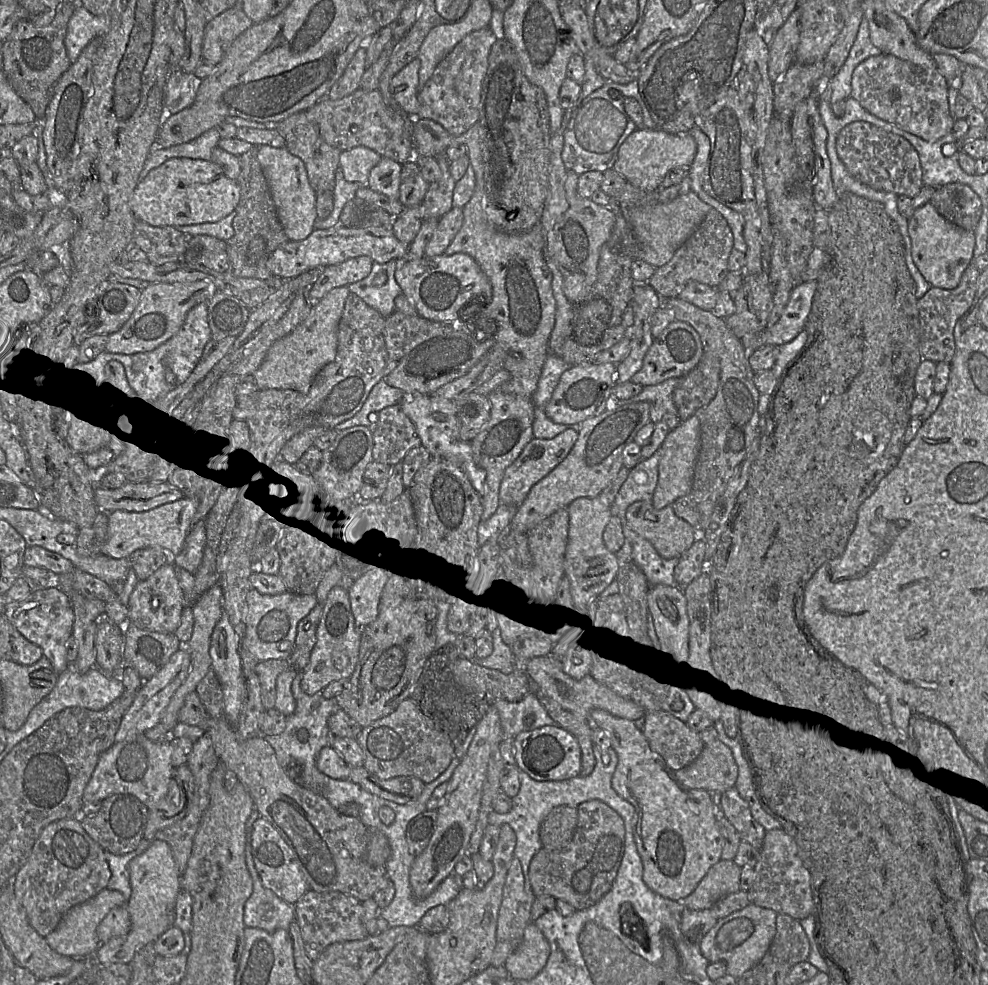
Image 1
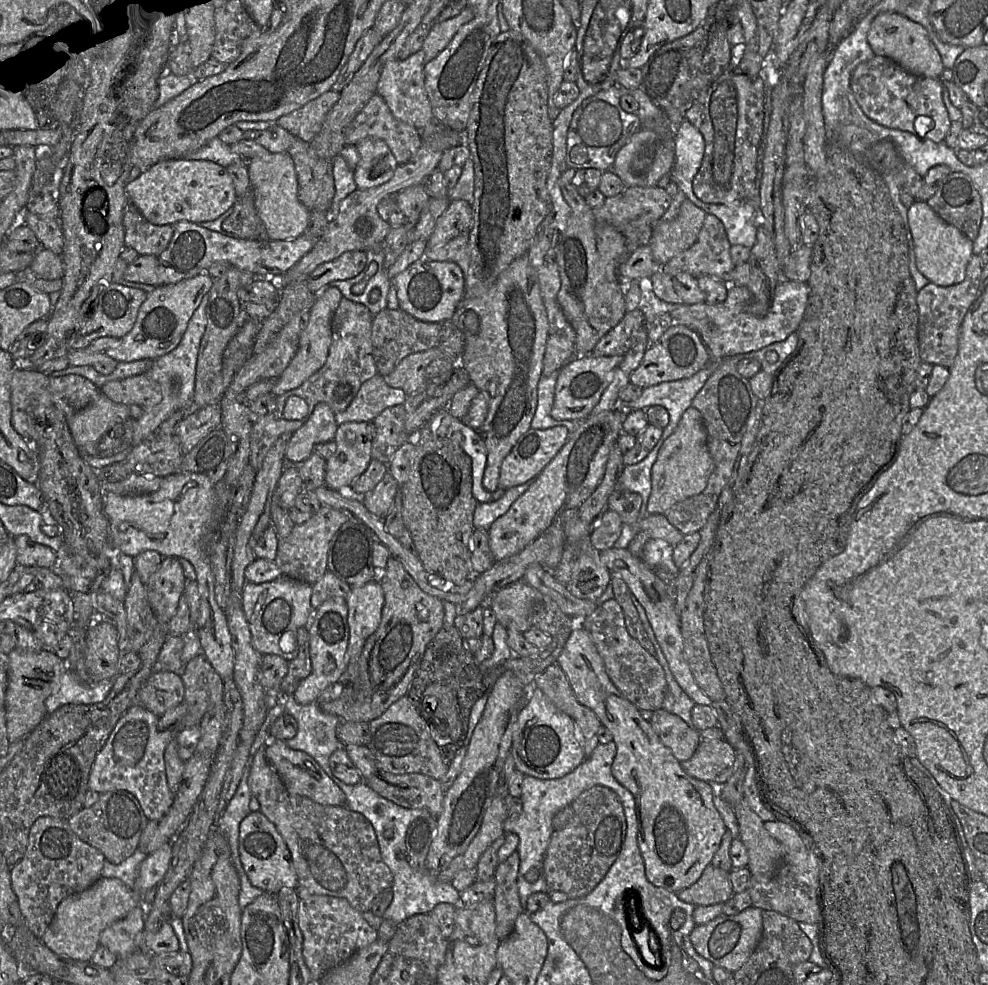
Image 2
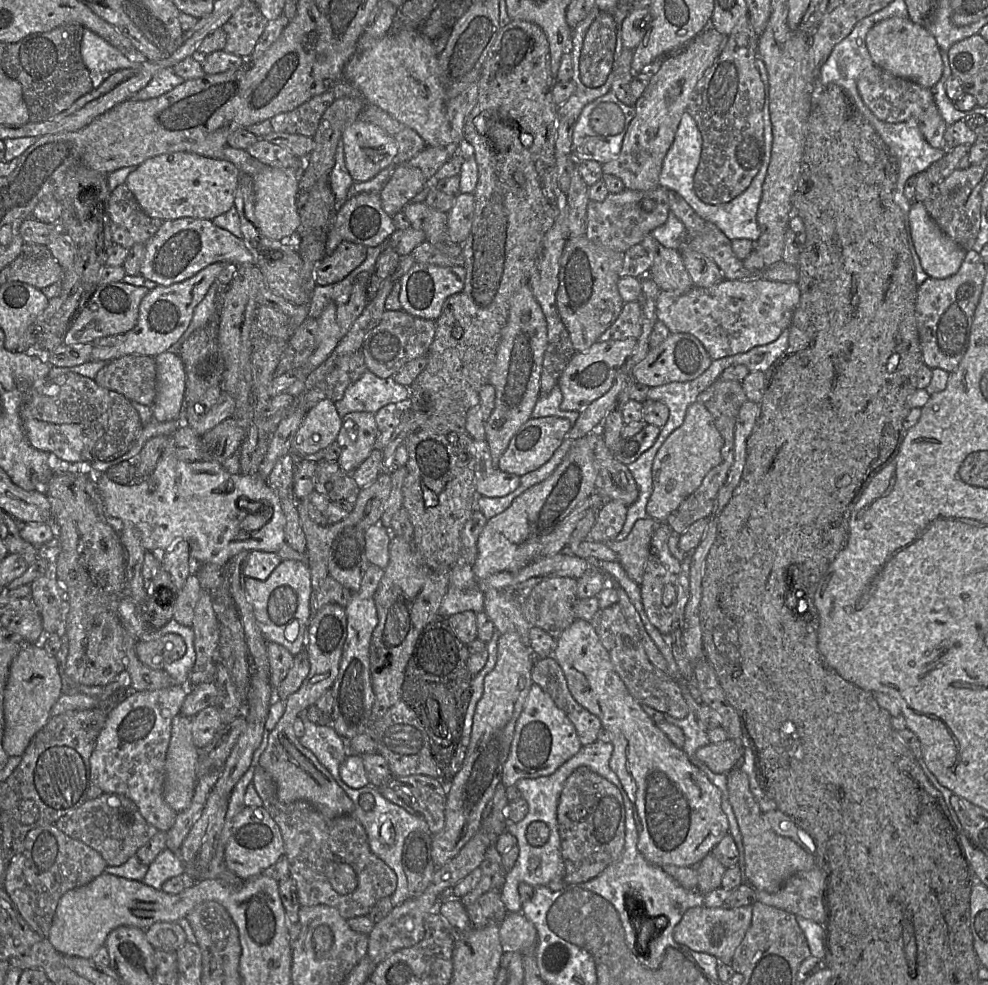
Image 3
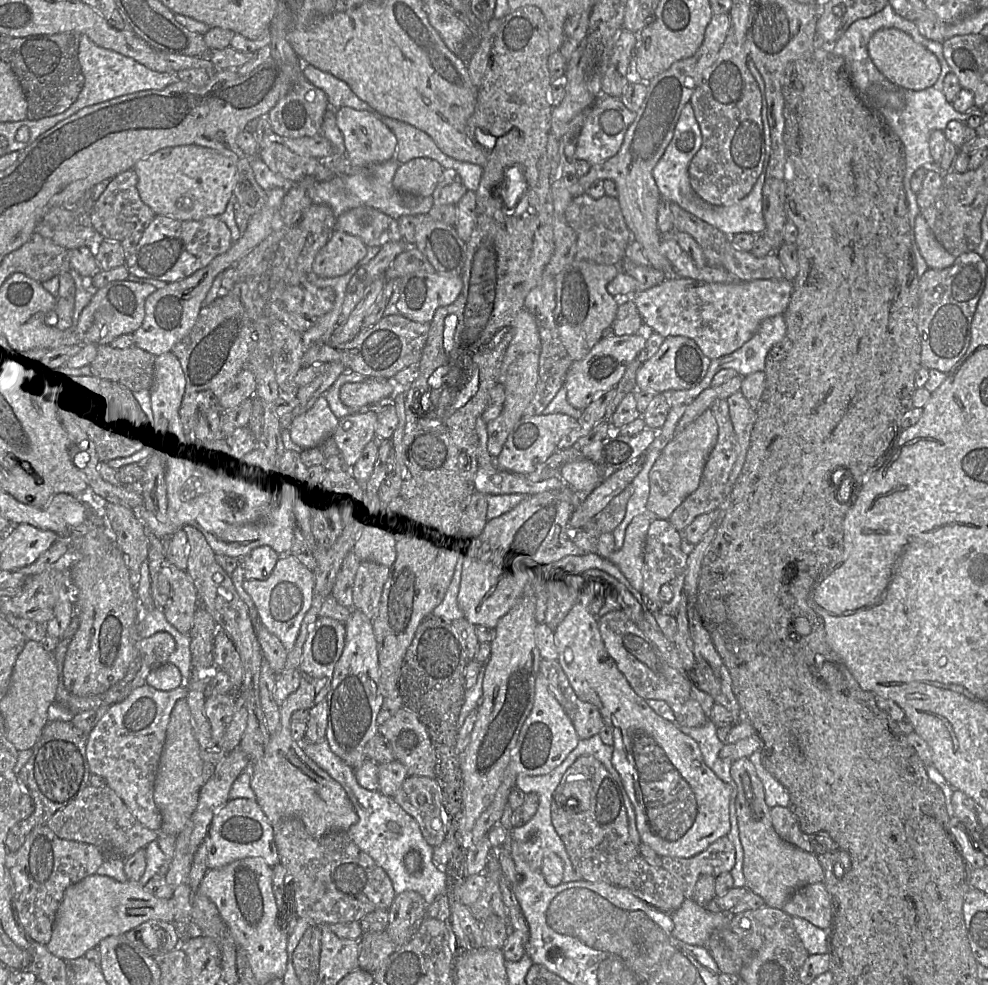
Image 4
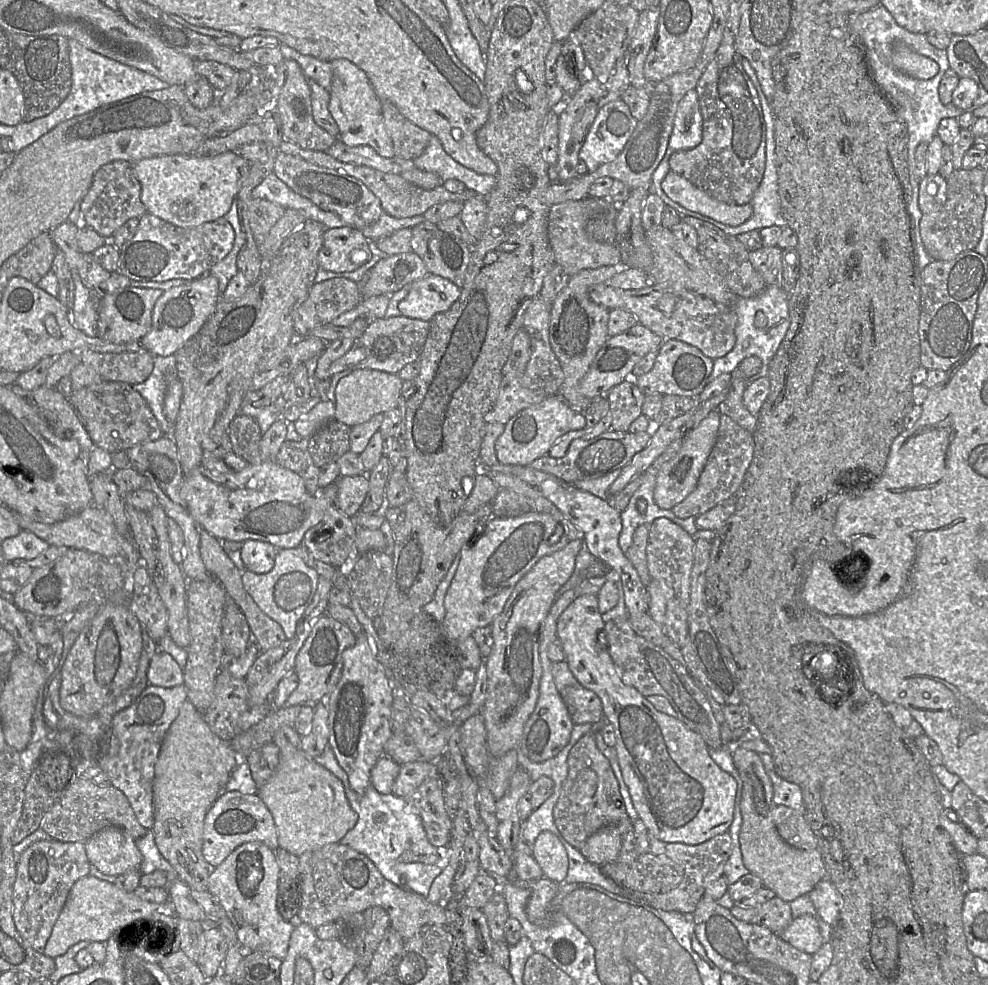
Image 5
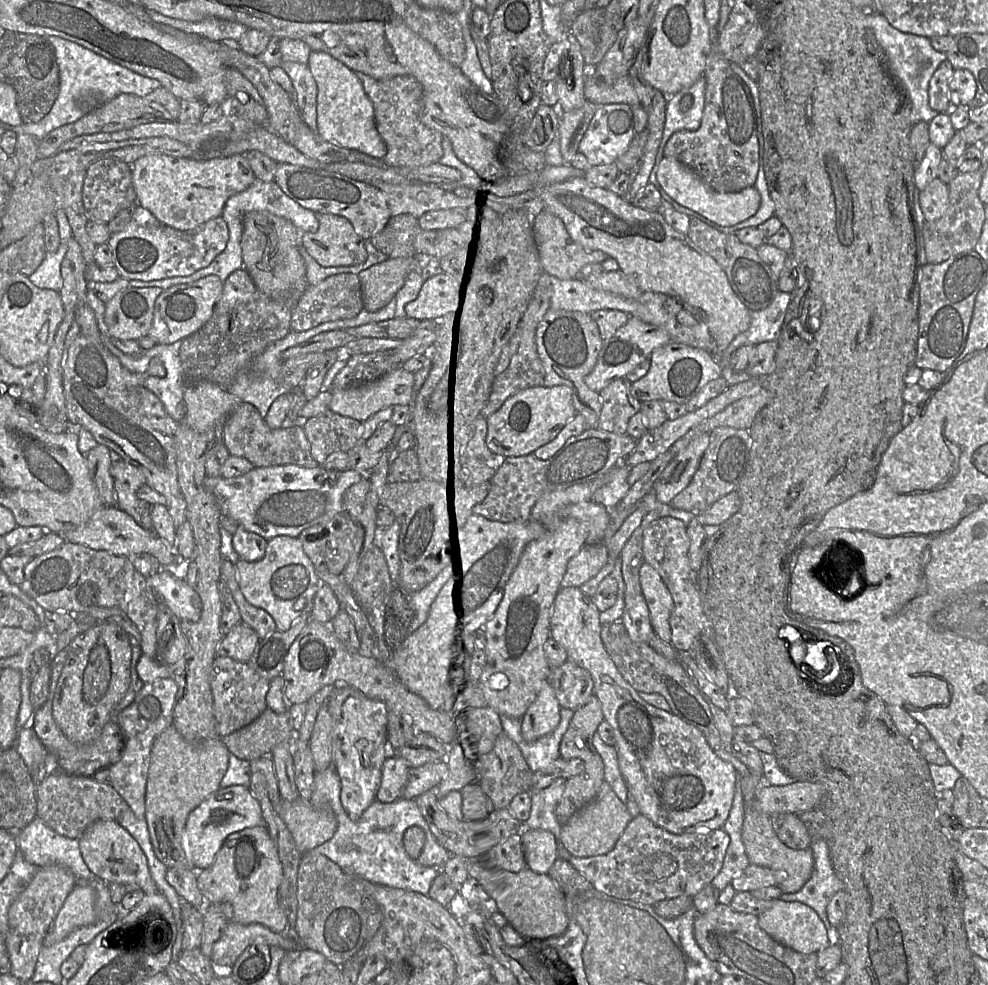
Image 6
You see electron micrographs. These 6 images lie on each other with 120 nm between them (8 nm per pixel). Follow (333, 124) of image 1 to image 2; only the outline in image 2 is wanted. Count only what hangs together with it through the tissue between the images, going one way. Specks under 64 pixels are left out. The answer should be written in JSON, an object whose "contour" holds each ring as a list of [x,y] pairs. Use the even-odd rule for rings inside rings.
{"contour":[[[330,90],[303,107],[278,118],[275,123],[309,143],[320,132],[328,112],[339,99],[340,93]],[[375,94],[368,101],[362,111],[357,114],[345,129],[346,145],[355,146],[364,139],[383,140],[391,150],[399,165],[404,164],[415,157],[423,143],[420,131],[395,118],[384,99],[378,94]]]}

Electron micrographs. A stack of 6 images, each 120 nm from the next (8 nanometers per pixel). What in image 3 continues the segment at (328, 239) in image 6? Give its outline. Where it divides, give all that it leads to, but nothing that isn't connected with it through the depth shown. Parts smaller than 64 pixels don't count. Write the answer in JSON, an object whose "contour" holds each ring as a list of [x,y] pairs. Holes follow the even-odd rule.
{"contour":[[[341,242],[332,254],[324,256],[315,266],[316,284],[325,286],[343,280],[364,262],[366,256],[367,247]]]}

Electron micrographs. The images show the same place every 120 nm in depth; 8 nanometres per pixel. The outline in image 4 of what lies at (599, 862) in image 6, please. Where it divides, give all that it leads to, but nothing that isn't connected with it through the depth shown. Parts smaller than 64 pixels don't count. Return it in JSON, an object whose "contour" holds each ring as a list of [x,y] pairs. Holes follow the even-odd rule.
{"contour":[[[723,836],[695,856],[689,858],[664,856],[661,857],[661,862],[662,866],[679,882],[685,898],[691,899],[695,884],[700,876],[708,874],[717,877],[724,872],[731,871],[735,864],[735,847],[727,836]]]}

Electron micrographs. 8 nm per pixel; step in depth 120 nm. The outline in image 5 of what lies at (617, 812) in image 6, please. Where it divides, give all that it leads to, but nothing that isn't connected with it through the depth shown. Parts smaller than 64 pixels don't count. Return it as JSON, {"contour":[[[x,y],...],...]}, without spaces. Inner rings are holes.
{"contour":[[[608,825],[591,835],[579,850],[589,862],[598,866],[617,858],[622,848],[621,834],[615,825]]]}

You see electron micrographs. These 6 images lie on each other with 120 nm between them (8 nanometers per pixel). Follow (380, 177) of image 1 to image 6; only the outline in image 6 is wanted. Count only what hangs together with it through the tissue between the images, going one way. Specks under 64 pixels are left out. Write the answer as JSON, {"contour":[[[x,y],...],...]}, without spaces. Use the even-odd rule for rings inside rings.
{"contour":[[[311,51],[307,65],[317,85],[317,134],[330,143],[383,159],[386,145],[376,128],[373,104],[357,74],[321,51]]]}

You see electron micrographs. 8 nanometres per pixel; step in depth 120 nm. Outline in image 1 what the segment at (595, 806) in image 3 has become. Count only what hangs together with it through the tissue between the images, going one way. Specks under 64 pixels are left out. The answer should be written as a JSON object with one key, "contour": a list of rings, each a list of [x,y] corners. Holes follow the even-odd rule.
{"contour":[[[600,800],[583,802],[577,810],[578,824],[570,844],[561,850],[542,847],[530,863],[529,877],[535,897],[549,895],[583,910],[610,891],[623,858],[626,831],[622,817]]]}

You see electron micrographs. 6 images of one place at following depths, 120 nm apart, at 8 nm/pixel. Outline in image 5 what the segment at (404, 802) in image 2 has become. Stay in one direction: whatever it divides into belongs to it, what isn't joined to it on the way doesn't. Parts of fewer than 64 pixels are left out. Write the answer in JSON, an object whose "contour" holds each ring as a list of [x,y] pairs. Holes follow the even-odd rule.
{"contour":[[[439,777],[425,780],[405,800],[420,815],[429,842],[436,848],[446,848],[451,838],[452,820],[445,808]]]}

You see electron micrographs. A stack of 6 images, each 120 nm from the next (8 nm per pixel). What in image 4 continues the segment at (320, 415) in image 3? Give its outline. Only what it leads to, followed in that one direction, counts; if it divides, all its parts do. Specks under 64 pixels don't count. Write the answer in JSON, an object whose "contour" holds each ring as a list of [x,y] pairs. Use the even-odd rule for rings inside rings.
{"contour":[[[322,395],[311,408],[292,421],[290,435],[303,449],[313,448],[333,436],[339,422],[326,396]]]}

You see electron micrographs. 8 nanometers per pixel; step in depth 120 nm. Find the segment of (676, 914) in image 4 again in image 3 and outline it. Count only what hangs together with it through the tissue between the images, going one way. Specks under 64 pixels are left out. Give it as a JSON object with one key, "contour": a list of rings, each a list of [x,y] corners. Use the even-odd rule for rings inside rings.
{"contour":[[[752,907],[732,908],[689,908],[675,926],[673,938],[681,946],[692,951],[716,957],[721,964],[730,964],[733,955],[747,933],[752,920]]]}

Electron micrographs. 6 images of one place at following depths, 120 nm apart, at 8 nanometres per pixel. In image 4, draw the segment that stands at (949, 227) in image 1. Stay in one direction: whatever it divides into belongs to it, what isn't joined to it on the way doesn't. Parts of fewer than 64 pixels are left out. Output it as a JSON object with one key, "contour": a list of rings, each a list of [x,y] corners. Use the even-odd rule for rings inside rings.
{"contour":[[[922,213],[915,219],[914,233],[920,253],[929,268],[944,269],[955,262],[956,257],[950,254],[935,238]]]}

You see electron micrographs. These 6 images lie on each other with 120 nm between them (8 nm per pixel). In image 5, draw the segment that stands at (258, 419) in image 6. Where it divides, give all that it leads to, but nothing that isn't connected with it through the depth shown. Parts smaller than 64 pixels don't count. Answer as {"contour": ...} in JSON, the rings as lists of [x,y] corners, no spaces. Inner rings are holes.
{"contour":[[[239,413],[231,422],[228,435],[233,452],[248,464],[255,465],[263,461],[260,442],[263,436],[258,422]],[[308,439],[285,440],[277,455],[276,462],[281,467],[297,473],[304,480],[309,494],[315,494],[318,491],[320,468],[314,464],[308,451]]]}

